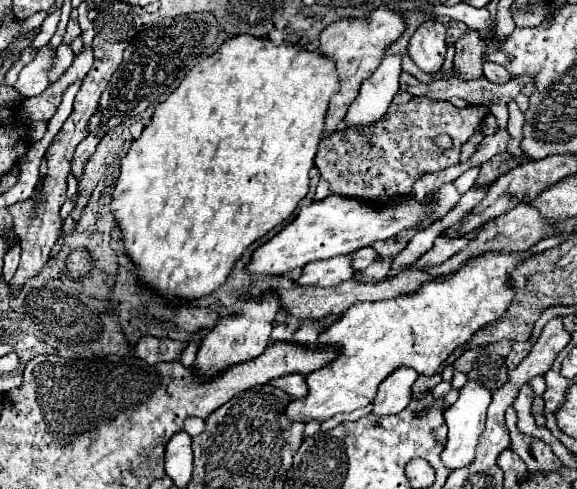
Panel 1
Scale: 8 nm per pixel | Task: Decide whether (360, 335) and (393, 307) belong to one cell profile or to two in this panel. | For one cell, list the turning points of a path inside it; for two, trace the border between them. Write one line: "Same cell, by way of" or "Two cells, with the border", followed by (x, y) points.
Same cell, by way of (378, 323)

